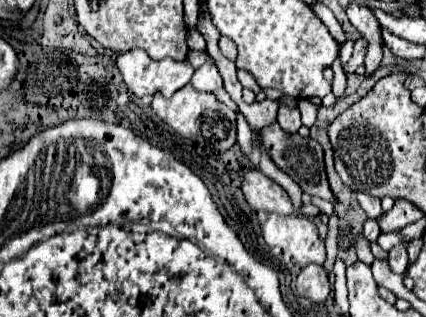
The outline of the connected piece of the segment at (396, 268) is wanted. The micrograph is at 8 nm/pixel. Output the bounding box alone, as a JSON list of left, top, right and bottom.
[389,244,407,274]

